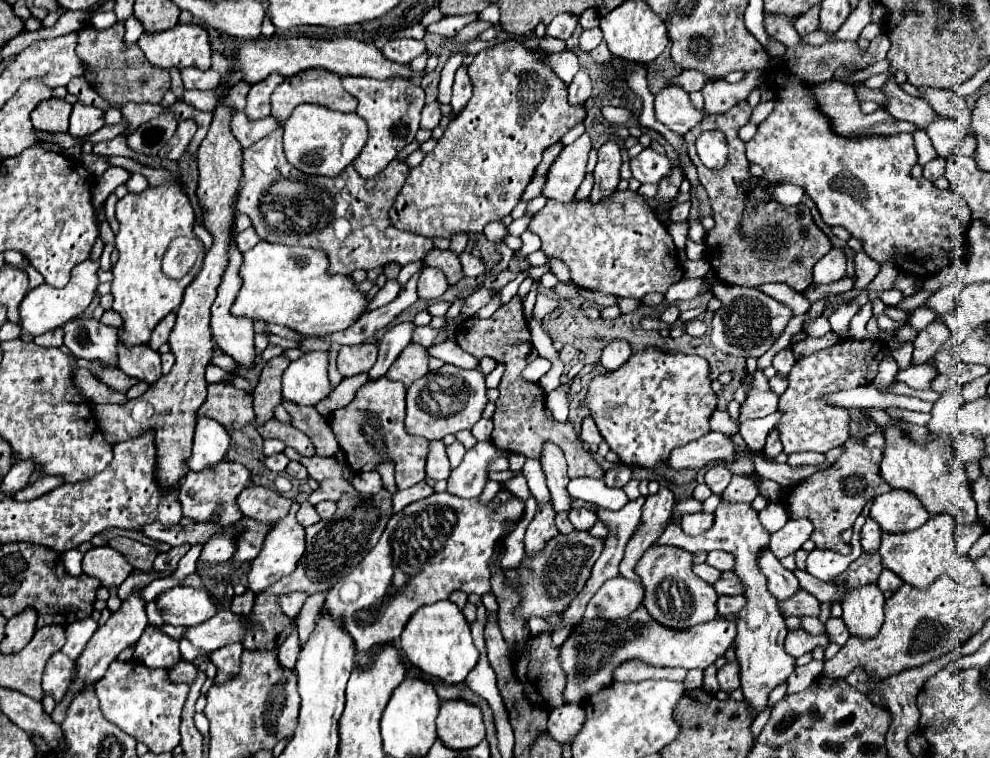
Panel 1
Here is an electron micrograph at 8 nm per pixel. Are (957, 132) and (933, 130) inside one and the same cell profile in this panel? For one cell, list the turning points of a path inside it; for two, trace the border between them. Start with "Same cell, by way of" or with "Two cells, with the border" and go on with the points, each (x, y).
Same cell, by way of (945, 128)

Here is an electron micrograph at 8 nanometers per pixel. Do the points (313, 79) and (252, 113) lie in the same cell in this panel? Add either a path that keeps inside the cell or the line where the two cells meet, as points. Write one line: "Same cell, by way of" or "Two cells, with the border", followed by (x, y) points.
Two cells, with the border (270, 114), (271, 95), (286, 78)

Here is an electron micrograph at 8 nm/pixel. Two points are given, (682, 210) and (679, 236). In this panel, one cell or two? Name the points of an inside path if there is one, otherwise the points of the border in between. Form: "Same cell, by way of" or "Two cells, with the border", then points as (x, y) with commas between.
Two cells, with the border (669, 222), (687, 222)

